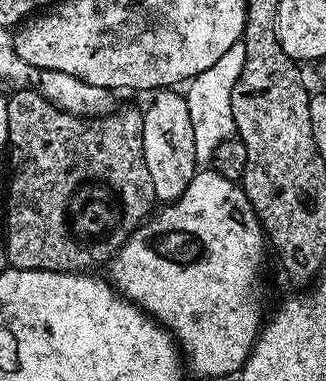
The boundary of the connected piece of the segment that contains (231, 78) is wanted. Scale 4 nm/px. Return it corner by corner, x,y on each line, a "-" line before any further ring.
236,43
228,46
228,50
223,54
213,66
208,66
208,70
204,70
193,80
185,85
184,95
188,102
188,118
192,120
192,138
196,138
196,158
199,165
206,164
215,159
218,147
225,140
231,139
235,135
234,119
232,118
232,90
236,86
236,82
240,78
240,74
244,70
244,46
242,43

